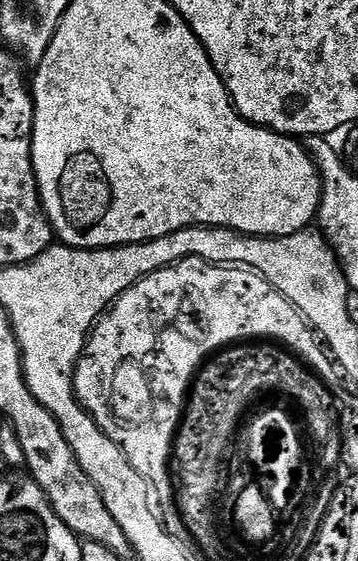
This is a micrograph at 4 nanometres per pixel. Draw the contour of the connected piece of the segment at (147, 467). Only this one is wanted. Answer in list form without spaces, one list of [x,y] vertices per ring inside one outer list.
[[[184,260],[176,262],[174,266],[167,266],[164,270],[158,270],[152,274],[145,274],[134,286],[130,286],[124,294],[121,295],[116,302],[111,303],[107,307],[107,313],[103,314],[98,322],[91,328],[83,355],[79,358],[79,363],[75,366],[73,375],[75,380],[75,399],[83,406],[84,410],[90,414],[97,425],[103,427],[103,431],[109,436],[109,440],[113,440],[113,444],[117,444],[121,448],[121,452],[125,452],[125,456],[129,460],[129,464],[133,464],[133,468],[137,468],[139,475],[147,482],[148,487],[172,485],[173,474],[167,471],[167,461],[170,463],[173,458],[173,447],[175,445],[175,435],[179,429],[179,423],[185,414],[185,403],[189,398],[189,391],[193,385],[193,379],[196,377],[197,371],[212,357],[211,354],[222,351],[224,348],[230,347],[232,344],[243,344],[248,340],[246,338],[255,338],[251,340],[263,340],[259,338],[272,338],[275,342],[284,342],[291,350],[296,350],[302,361],[324,383],[331,384],[337,375],[337,366],[329,357],[328,351],[325,349],[324,343],[320,341],[314,330],[311,329],[306,318],[299,313],[299,309],[285,297],[281,292],[277,292],[277,288],[273,288],[273,284],[269,284],[269,280],[265,280],[254,270],[240,268],[238,266],[215,266],[211,262],[201,262],[198,260]]]

